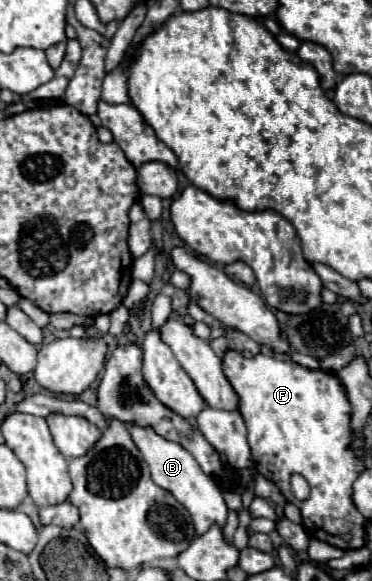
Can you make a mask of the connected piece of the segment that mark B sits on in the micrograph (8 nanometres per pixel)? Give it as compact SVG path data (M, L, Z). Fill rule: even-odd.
M126 424L126 430L130 432L130 436L132 436L134 444L138 446L146 464L150 466L154 484L168 490L190 512L194 526L196 526L196 534L204 534L212 524L220 524L220 526L226 524L228 508L226 508L226 502L222 498L220 486L208 474L202 472L202 468L198 466L194 456L184 446L162 438L160 434L154 434L154 430L150 430L148 426Z

